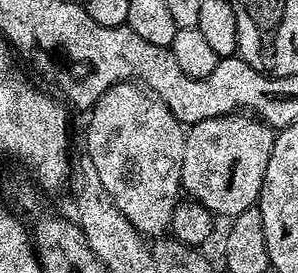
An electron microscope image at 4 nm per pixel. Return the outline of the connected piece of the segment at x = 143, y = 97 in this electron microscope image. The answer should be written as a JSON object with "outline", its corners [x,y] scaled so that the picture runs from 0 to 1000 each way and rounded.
{"outline":[[[443,297],[359,322],[309,385],[302,414],[285,560],[305,575],[352,696],[477,864],[544,864],[570,835],[577,777],[607,707],[617,462],[523,344]]]}

